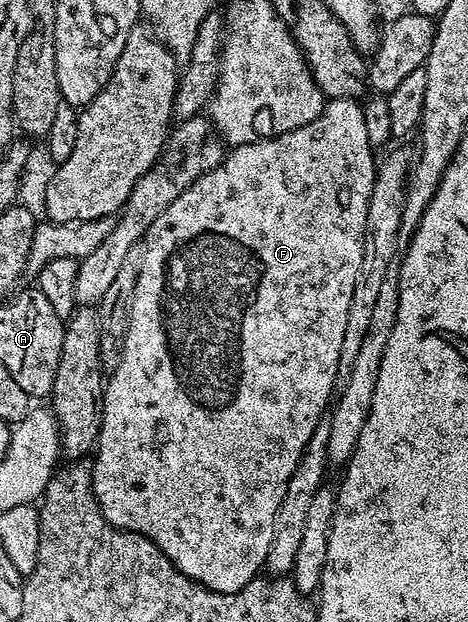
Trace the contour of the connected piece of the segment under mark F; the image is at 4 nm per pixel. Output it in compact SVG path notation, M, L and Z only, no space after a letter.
M330 99L326 102L325 108L321 110L321 115L315 117L315 121L311 121L299 129L291 129L282 135L273 135L268 138L259 137L254 143L236 144L217 168L198 177L187 190L180 193L179 197L175 198L175 201L171 202L171 205L167 206L167 209L164 209L159 217L156 217L154 223L149 227L149 231L146 232L143 238L139 277L135 281L135 293L129 303L129 323L126 325L121 360L118 367L111 371L109 375L111 377L109 379L108 376L103 387L101 431L97 435L97 446L95 454L92 456L93 463L91 462L93 492L105 520L112 527L118 527L121 531L134 531L147 537L185 576L194 579L198 585L219 593L235 593L239 589L243 589L243 585L247 585L262 574L273 536L275 513L279 513L279 505L283 502L283 493L287 493L287 481L291 481L291 473L295 473L295 465L299 465L299 461L303 457L303 449L307 449L307 441L311 441L311 433L315 433L315 425L319 425L319 421L326 418L327 408L334 398L335 388L339 383L337 378L339 352L343 350L343 332L347 330L347 312L351 309L351 293L355 293L355 277L359 277L359 265L363 265L367 209L371 201L373 182L377 179L377 163L375 158L373 159L375 148L367 141L365 108L356 99Z

